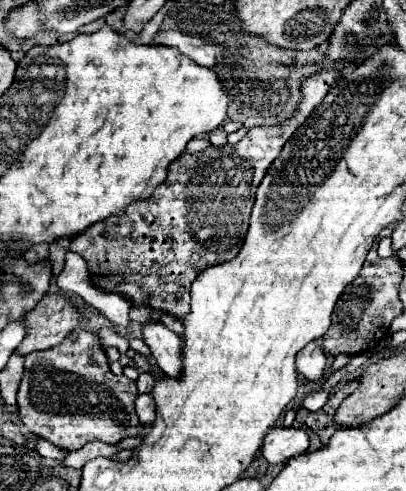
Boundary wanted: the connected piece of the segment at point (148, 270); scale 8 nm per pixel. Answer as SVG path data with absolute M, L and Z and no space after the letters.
M321 70L303 82L299 112L283 126L257 126L235 146L209 146L203 152L183 152L169 168L167 180L153 192L149 204L135 204L121 220L95 224L89 232L73 238L71 252L87 260L93 284L103 292L115 292L133 306L147 306L183 320L189 314L189 288L209 266L233 260L249 228L255 190L269 164L299 124L321 104L339 72Z

